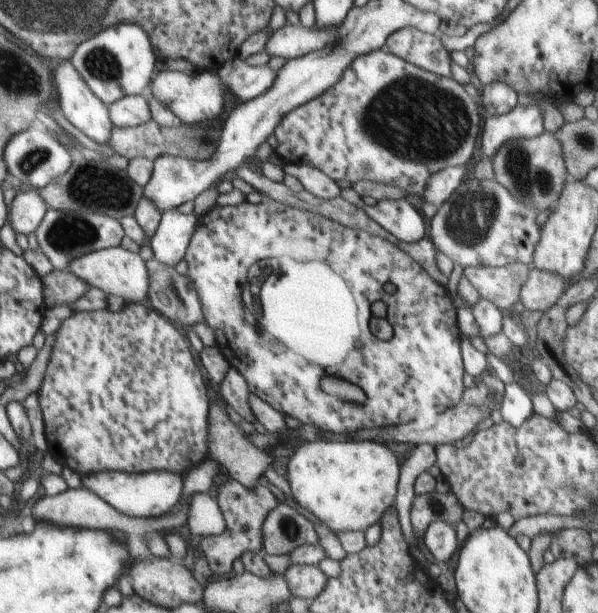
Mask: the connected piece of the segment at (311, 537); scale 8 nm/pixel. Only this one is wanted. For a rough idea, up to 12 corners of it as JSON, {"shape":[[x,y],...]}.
{"shape":[[286,502],[267,512],[264,555],[318,542],[314,523]]}

